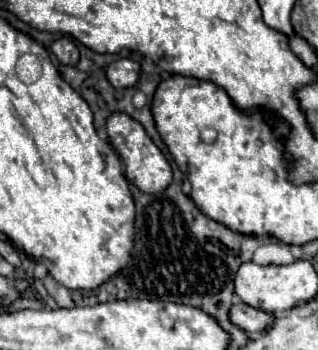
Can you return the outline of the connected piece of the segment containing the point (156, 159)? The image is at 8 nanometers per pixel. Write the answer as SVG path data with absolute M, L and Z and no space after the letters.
M114 111L114 115L110 115L110 119L106 119L104 125L110 143L114 145L114 149L118 151L118 155L124 161L124 169L126 169L126 179L136 185L142 193L160 193L162 189L168 187L168 183L172 181L172 169L170 163L166 161L166 157L162 155L162 151L152 143L152 139L146 135L144 127L132 119L126 113Z

